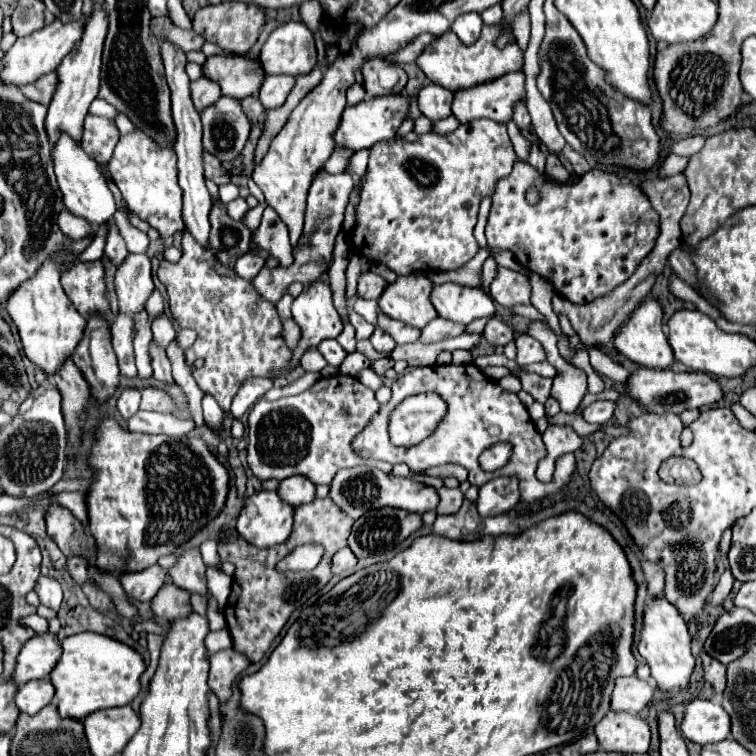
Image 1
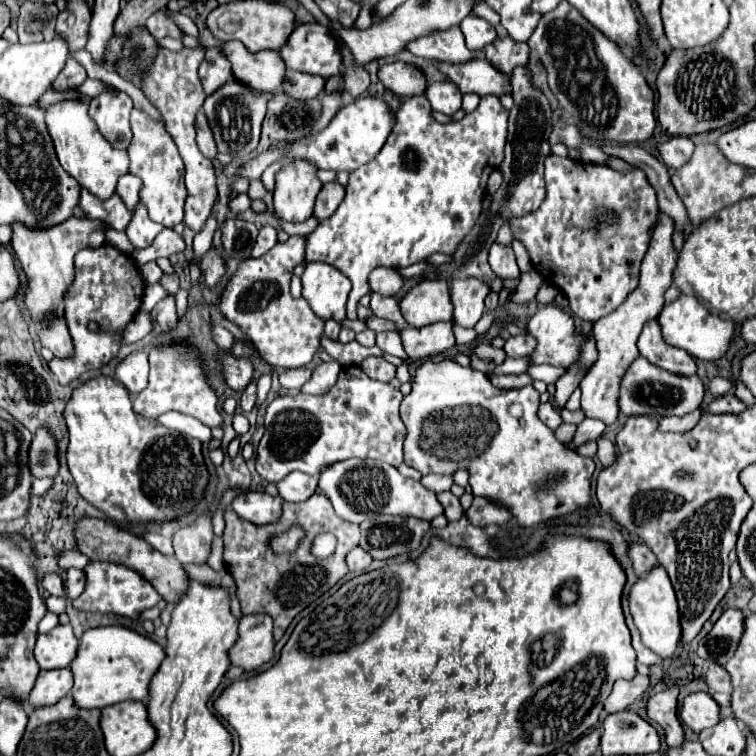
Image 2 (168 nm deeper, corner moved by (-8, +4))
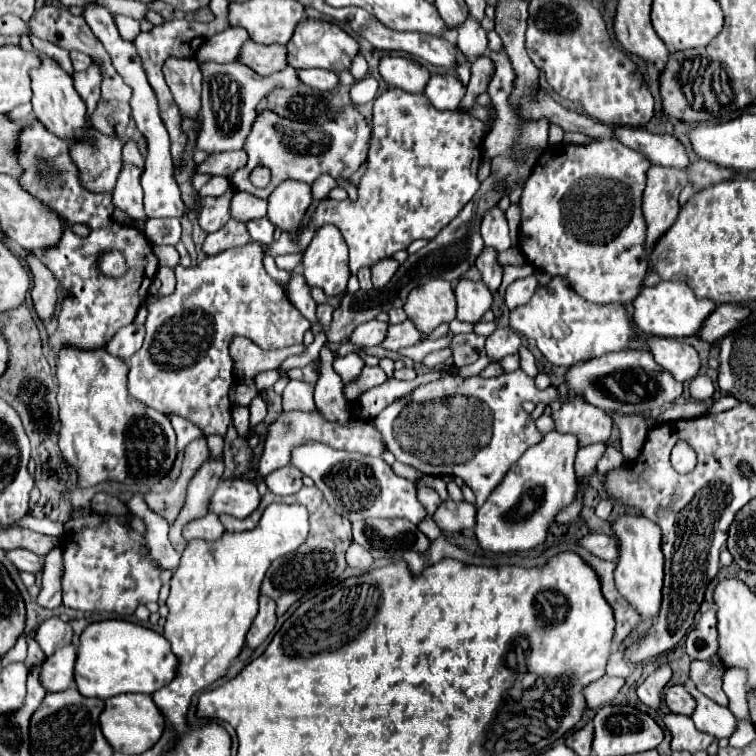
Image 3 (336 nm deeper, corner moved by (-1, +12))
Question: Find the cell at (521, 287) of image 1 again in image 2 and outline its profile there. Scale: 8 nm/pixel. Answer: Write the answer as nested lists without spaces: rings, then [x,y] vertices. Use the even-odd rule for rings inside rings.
[[[492,244],[488,262],[490,262],[494,274],[498,278],[502,278],[502,280],[516,280],[520,276],[520,270],[518,270],[518,264],[516,264],[512,248],[506,248],[506,246],[500,246],[500,244]]]

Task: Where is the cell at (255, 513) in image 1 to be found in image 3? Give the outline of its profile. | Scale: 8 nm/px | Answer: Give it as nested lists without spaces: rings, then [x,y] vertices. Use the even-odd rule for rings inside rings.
[[[221,480],[221,484],[217,486],[217,492],[209,502],[209,512],[247,518],[259,506],[259,500],[261,496],[253,482]]]

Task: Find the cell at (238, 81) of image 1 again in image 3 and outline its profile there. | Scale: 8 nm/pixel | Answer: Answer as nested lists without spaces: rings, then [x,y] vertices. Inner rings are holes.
[[[249,40],[241,48],[239,60],[245,66],[249,66],[251,70],[255,70],[257,74],[269,76],[287,66],[287,48],[279,46],[279,44],[265,46],[265,44],[257,44],[257,42]]]

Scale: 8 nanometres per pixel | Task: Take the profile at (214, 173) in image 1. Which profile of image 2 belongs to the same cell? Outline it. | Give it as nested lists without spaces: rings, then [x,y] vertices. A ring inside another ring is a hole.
[[[202,110],[198,112],[196,116],[196,142],[198,142],[198,148],[200,152],[208,158],[208,160],[214,160],[218,150],[216,150],[216,142],[214,142],[214,136],[210,132],[210,126],[206,122],[206,116],[202,114]]]

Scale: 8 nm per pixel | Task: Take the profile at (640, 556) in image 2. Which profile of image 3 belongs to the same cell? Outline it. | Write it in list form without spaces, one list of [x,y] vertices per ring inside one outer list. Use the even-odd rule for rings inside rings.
[[[587,534],[577,544],[589,550],[591,554],[599,556],[601,560],[617,560],[617,540],[613,536]]]

